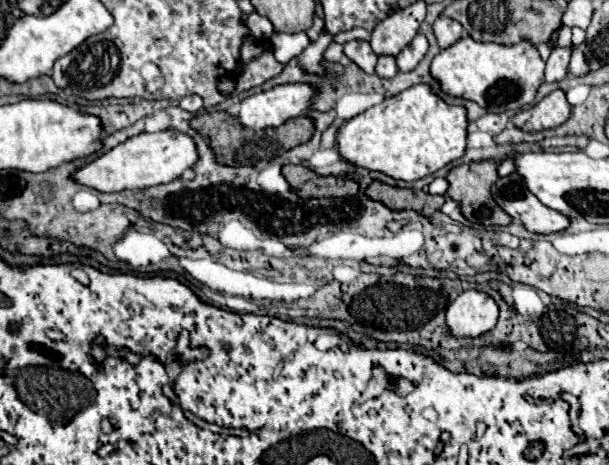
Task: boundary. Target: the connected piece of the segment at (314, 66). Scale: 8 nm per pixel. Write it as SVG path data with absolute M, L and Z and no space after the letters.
M322 30L322 34L320 34L320 38L316 40L316 42L312 42L300 56L298 56L298 60L300 60L300 64L308 70L308 72L322 72L322 68L320 68L320 54L324 54L324 50L328 48L328 44L332 42L332 34L330 32L326 32L326 30Z

